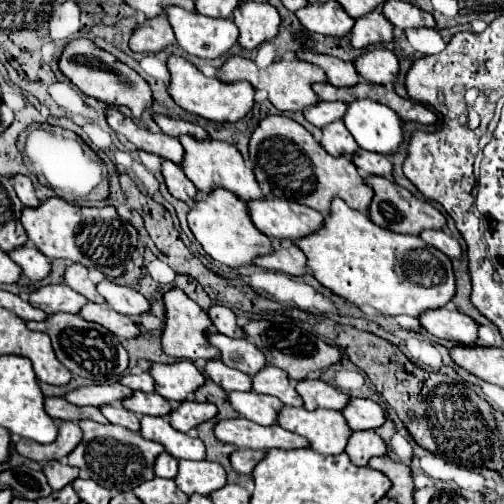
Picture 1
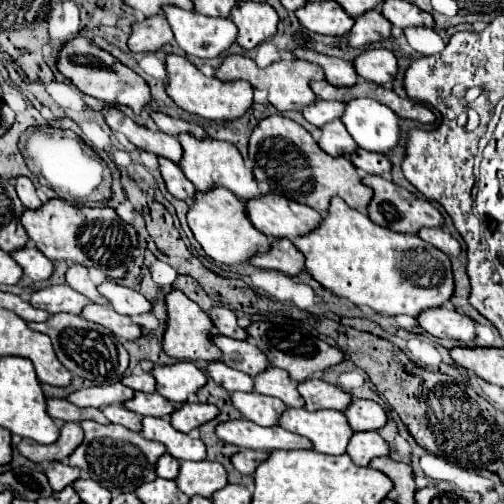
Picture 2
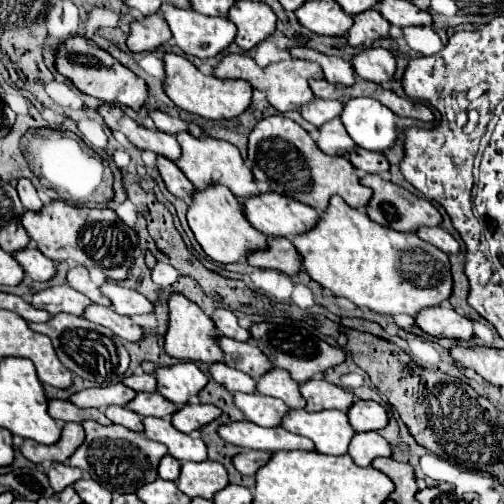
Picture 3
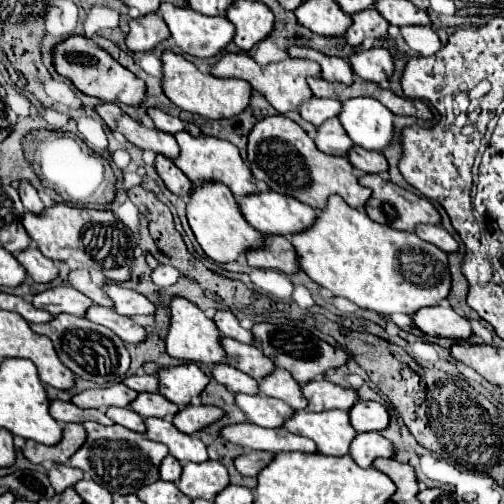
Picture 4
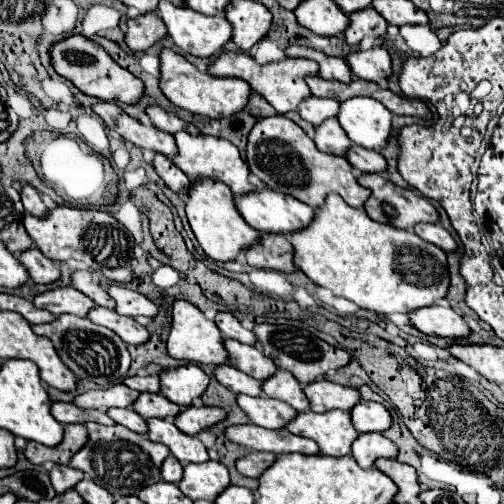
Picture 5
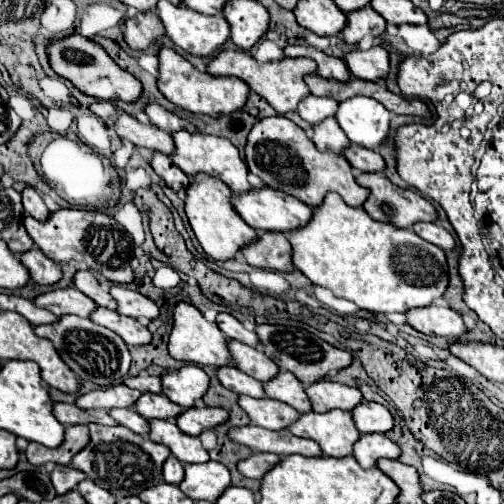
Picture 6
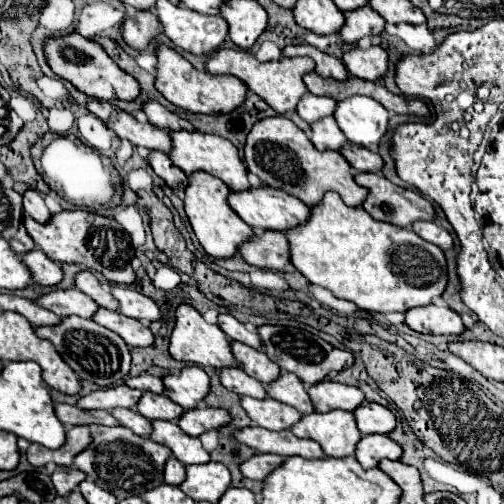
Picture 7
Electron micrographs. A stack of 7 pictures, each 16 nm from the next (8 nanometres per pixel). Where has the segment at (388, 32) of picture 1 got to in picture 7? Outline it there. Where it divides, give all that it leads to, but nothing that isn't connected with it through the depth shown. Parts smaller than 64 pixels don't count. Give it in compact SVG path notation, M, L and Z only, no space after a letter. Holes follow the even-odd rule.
M362 6L350 12L344 12L344 26L340 36L348 44L356 44L362 36L378 36L384 30L384 18L374 12L370 6Z

